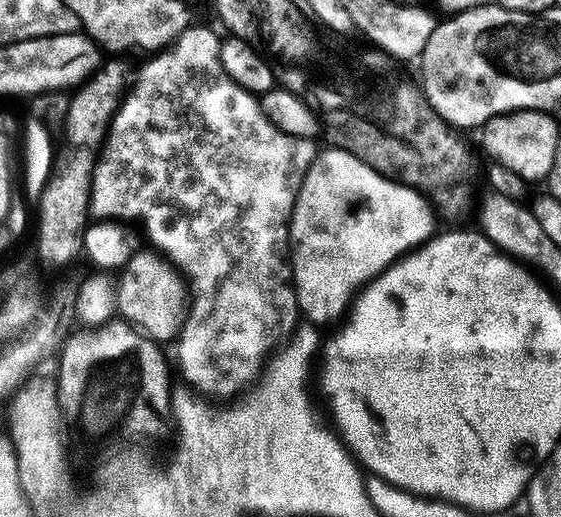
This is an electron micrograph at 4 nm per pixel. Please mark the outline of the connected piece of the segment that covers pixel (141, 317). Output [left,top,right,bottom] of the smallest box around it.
[116,252,187,344]

